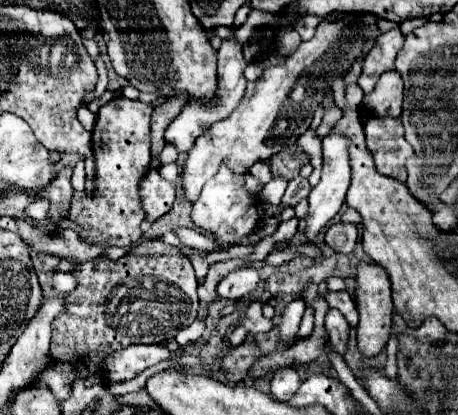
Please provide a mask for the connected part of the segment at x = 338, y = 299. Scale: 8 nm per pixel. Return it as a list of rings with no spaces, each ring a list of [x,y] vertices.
[[[328,291],[324,295],[324,299],[328,301],[330,307],[336,307],[338,311],[342,311],[352,327],[358,325],[358,311],[356,311],[356,305],[354,305],[352,297],[348,295],[348,291],[336,291],[336,293],[334,291]]]

